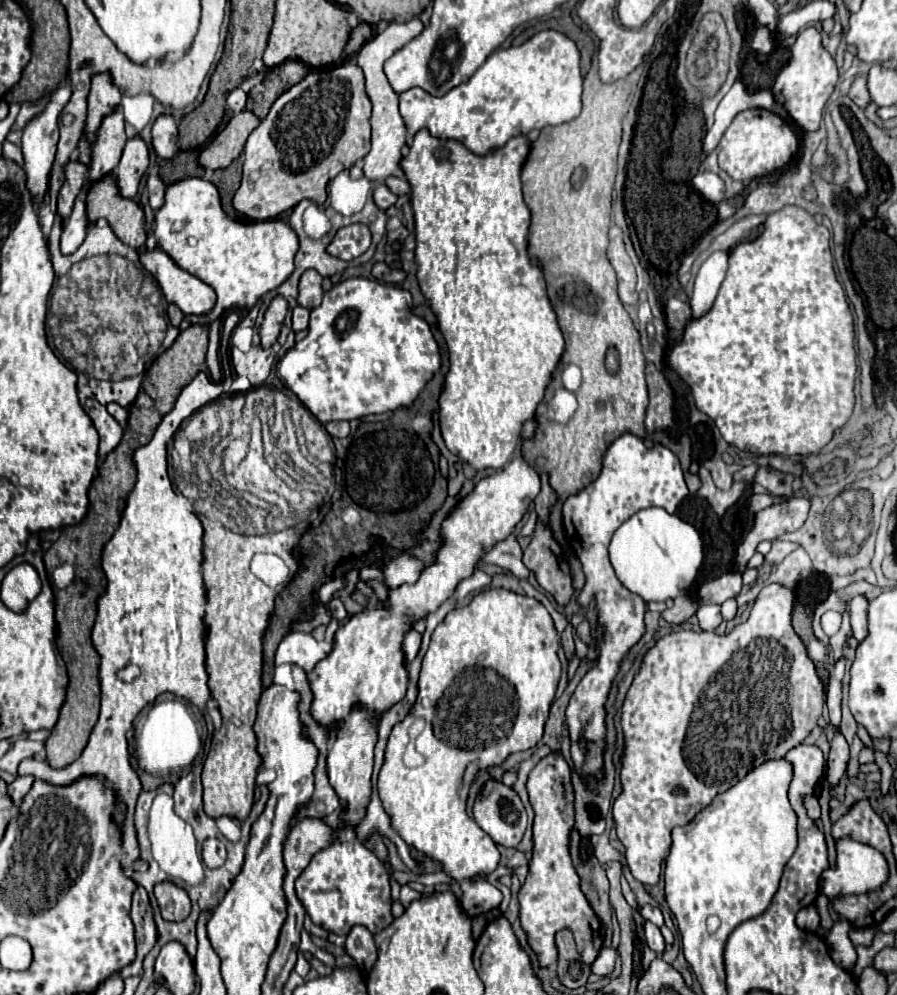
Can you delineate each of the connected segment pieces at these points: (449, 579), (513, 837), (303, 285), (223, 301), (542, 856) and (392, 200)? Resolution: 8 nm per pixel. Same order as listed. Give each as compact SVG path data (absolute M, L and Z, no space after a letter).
M516 456L512 458L506 466L498 468L494 474L482 478L468 496L460 498L458 504L452 508L452 512L442 520L440 526L440 548L434 554L434 560L430 564L424 566L424 570L420 572L418 580L414 584L402 584L398 588L386 588L388 590L388 598L386 602L378 600L374 594L374 588L370 584L366 584L364 580L358 580L356 588L366 596L368 604L364 606L364 610L352 614L344 624L340 624L340 628L334 634L334 648L332 652L320 660L316 664L316 668L308 674L310 680L310 688L314 692L314 702L312 702L312 716L326 726L338 726L346 712L352 708L352 704L362 704L370 710L376 712L384 712L386 708L390 708L390 704L396 704L398 700L402 700L402 696L406 694L406 682L408 682L408 670L406 670L406 660L404 660L404 652L402 652L402 640L406 636L408 630L412 630L412 624L426 618L428 614L432 614L434 610L438 610L438 606L442 602L446 602L456 586L464 580L470 578L478 566L478 562L484 558L486 552L490 552L498 542L506 540L516 524L522 520L522 516L526 514L530 502L538 496L540 492L540 474L522 458Z
M490 780L474 804L474 820L500 846L516 848L528 828L528 816L518 794Z
M306 270L298 284L298 304L314 310L322 302L322 276L318 276L316 270Z
M184 178L166 188L164 206L156 212L154 236L158 246L186 272L202 278L216 292L216 306L204 316L184 316L180 330L190 324L210 324L230 306L252 308L256 300L278 288L294 270L298 236L286 220L238 222L226 216L218 190L204 178Z
M552 752L542 758L530 772L526 790L534 808L532 824L532 860L526 882L520 888L520 922L528 934L532 950L538 954L542 966L550 966L556 960L554 934L562 928L570 928L576 938L578 952L586 964L592 964L600 952L600 920L590 908L580 890L580 878L570 860L570 832L574 828L574 792L570 784L572 770L560 752Z
M378 184L376 188L374 188L374 202L376 202L376 206L378 208L382 208L382 210L386 210L388 206L392 206L392 204L396 204L396 194L392 194L384 184Z

